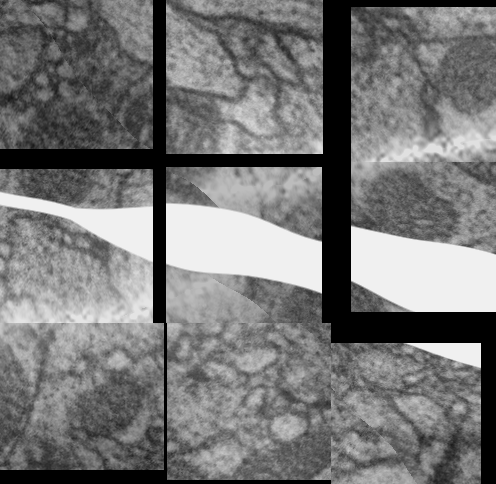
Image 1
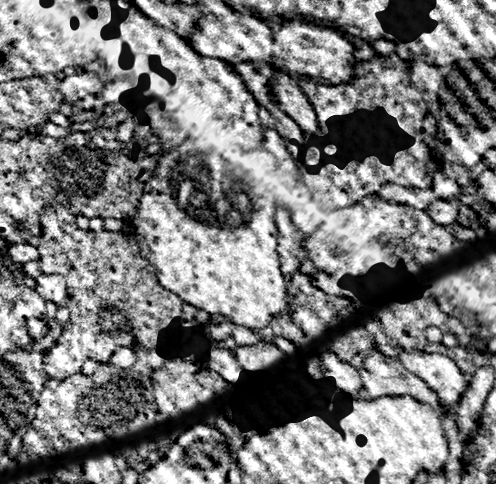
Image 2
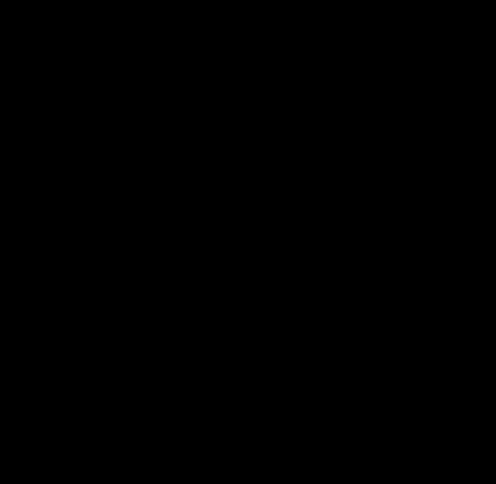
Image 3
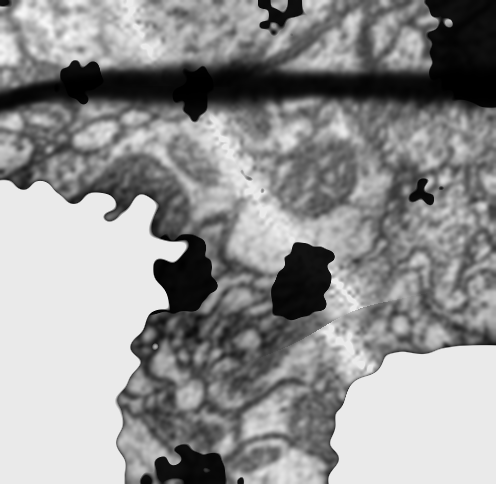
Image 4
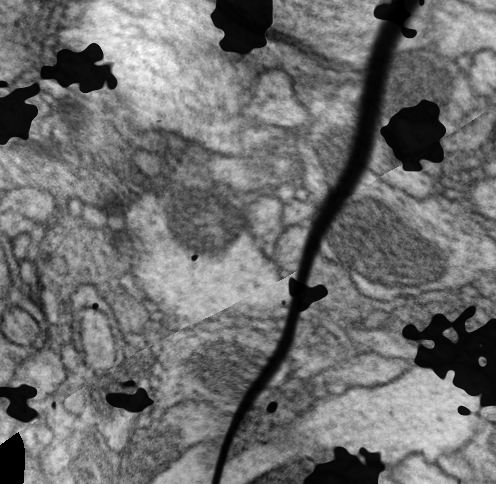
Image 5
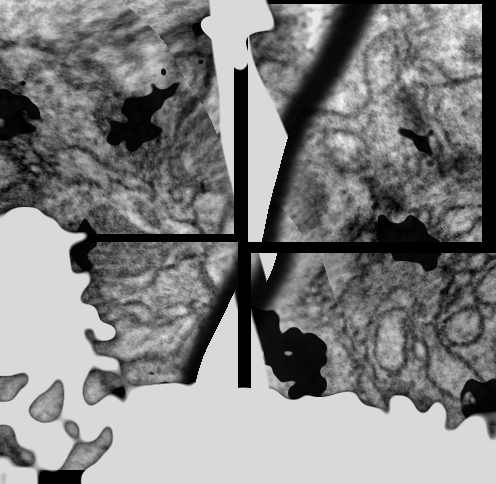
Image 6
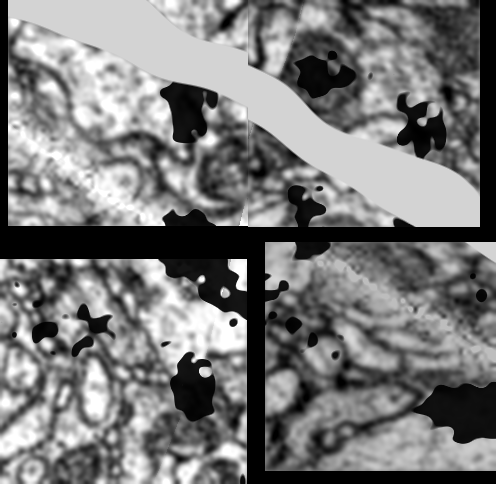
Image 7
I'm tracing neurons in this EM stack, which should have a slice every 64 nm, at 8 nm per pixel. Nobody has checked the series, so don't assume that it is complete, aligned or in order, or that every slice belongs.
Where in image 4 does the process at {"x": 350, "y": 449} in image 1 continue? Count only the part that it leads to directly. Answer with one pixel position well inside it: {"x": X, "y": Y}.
{"x": 162, "y": 365}

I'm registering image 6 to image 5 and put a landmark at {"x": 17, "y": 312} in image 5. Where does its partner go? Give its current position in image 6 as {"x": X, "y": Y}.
{"x": 465, "y": 313}

